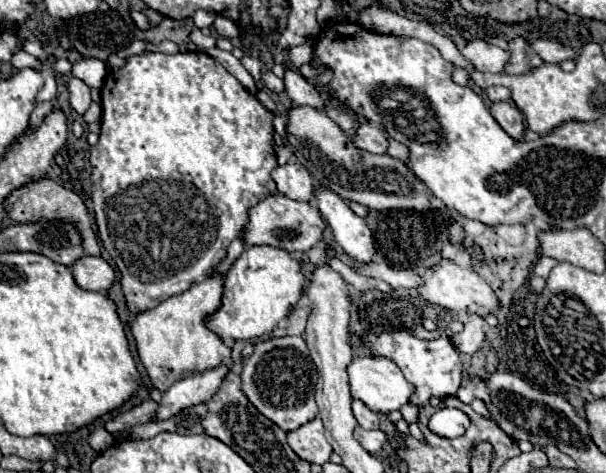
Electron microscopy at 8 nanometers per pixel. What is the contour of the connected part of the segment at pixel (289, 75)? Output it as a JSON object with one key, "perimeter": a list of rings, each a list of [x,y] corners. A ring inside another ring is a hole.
{"perimeter":[[[288,69],[284,75],[284,85],[286,85],[286,93],[288,97],[296,103],[296,105],[310,105],[314,109],[324,109],[330,101],[328,95],[320,93],[314,85],[310,85],[298,71]]]}

